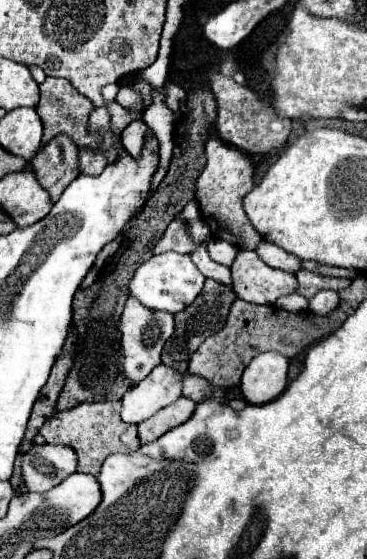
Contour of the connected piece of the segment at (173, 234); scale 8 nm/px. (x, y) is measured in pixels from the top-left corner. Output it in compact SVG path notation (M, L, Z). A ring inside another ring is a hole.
M171 221L165 229L161 241L157 241L153 253L165 253L165 251L177 251L177 253L189 253L193 249L193 241L181 221Z

